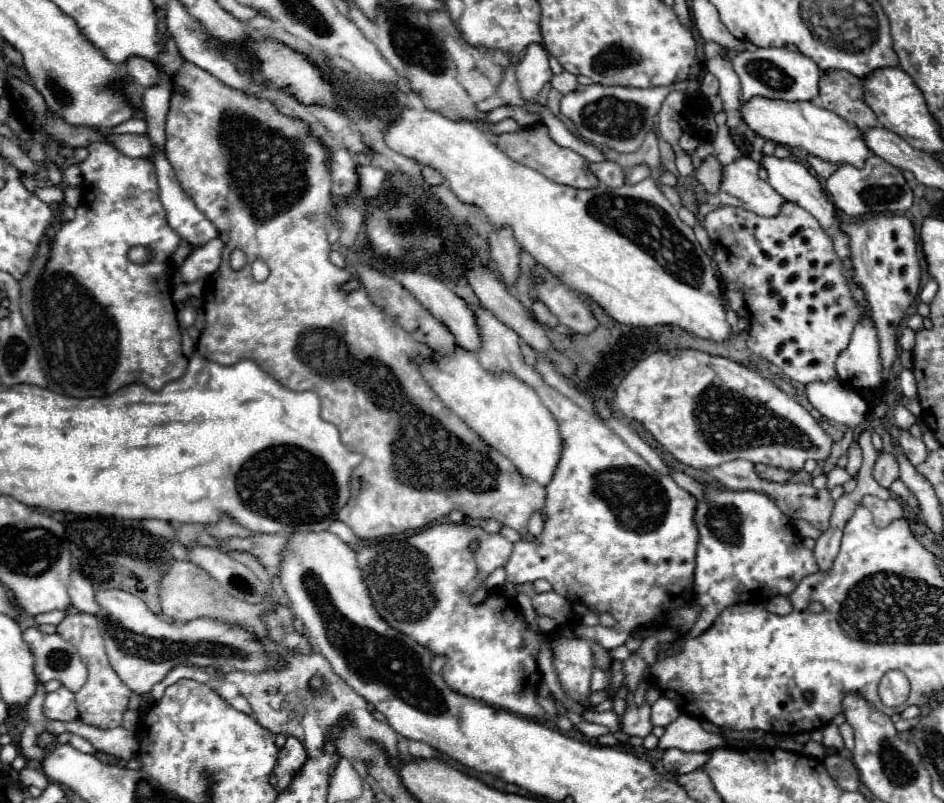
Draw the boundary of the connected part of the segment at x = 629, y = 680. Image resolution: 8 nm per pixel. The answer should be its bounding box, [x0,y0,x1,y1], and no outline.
[623,656,647,692]

